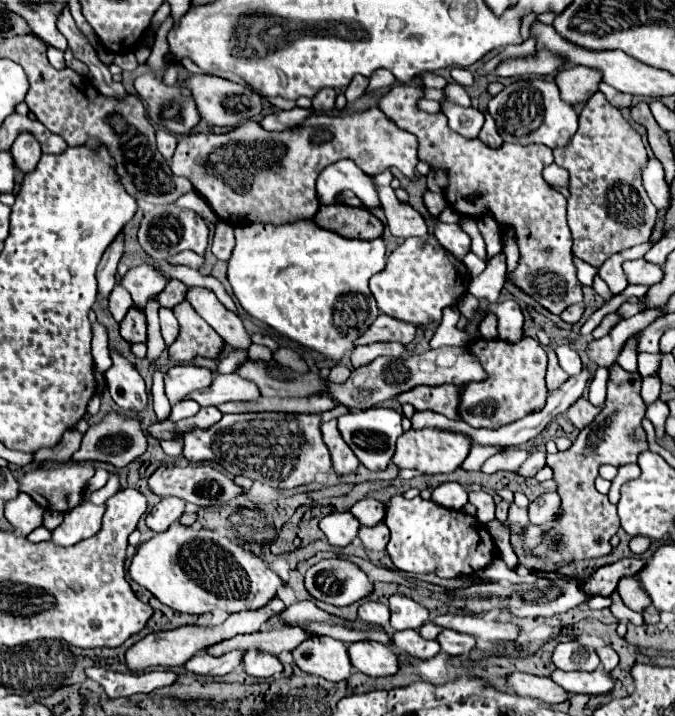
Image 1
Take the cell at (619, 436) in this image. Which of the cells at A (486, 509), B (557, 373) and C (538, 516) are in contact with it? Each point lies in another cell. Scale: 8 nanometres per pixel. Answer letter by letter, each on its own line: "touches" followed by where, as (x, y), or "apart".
A: apart
B: apart
C: touches (560, 507)

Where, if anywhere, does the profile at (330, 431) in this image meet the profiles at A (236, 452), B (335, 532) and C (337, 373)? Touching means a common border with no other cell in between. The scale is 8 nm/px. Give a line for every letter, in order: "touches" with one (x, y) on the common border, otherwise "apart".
A: touches (326, 445)
B: apart
C: apart

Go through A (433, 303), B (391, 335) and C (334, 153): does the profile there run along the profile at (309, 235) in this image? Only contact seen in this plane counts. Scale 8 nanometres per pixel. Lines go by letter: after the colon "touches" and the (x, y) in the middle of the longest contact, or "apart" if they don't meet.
A: touches (370, 288)
B: touches (366, 329)
C: touches (272, 222)

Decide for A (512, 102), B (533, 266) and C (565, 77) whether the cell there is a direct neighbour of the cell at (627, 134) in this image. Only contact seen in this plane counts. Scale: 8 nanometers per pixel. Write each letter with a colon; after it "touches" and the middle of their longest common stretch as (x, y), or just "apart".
A: touches (571, 137)
B: touches (569, 227)
C: touches (591, 95)

